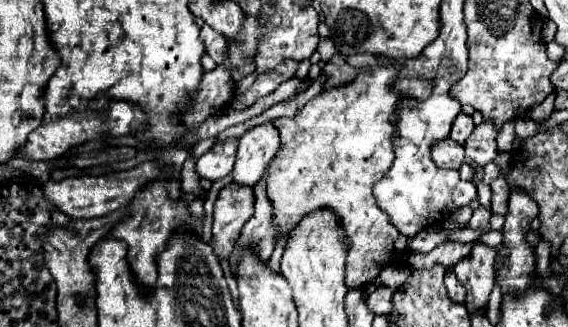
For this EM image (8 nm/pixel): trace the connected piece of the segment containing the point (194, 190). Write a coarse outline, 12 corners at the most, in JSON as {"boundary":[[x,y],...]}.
{"boundary":[[192,156],[182,166],[182,190],[200,194]]}

